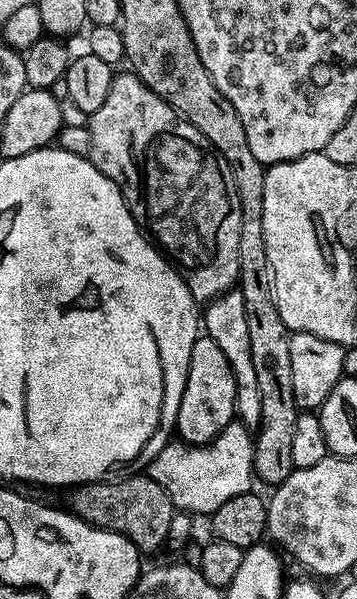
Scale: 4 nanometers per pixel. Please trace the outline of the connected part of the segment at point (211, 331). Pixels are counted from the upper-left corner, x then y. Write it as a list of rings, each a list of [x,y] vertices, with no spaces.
[[[239,289],[227,291],[211,300],[202,311],[202,327],[207,338],[214,340],[218,349],[226,353],[226,361],[230,361],[230,369],[236,382],[235,418],[249,429],[259,428],[262,417],[262,396],[258,390],[258,373],[254,373],[254,357],[250,357],[250,333],[246,329],[246,305],[242,301]]]

